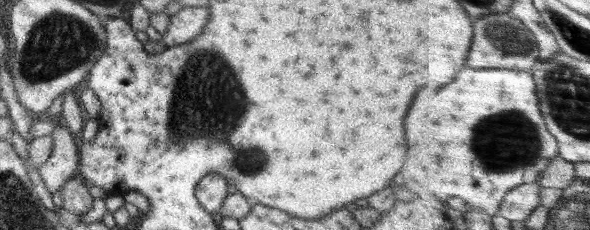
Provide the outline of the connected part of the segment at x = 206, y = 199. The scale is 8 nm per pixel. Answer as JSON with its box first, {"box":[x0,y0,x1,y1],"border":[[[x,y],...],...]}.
{"box":[195,172,229,214],"border":[[[210,172],[196,185],[195,196],[208,214],[219,212],[224,199],[229,195],[228,182],[224,176]]]}

